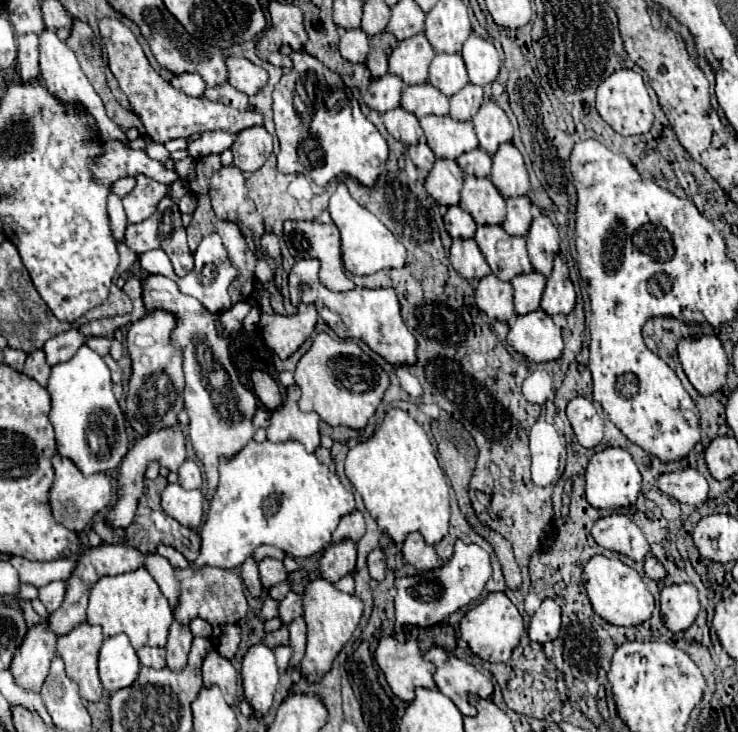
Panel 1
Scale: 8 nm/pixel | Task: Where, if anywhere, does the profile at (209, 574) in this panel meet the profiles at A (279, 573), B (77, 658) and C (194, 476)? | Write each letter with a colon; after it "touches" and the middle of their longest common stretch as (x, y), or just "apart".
A: apart
B: apart
C: apart

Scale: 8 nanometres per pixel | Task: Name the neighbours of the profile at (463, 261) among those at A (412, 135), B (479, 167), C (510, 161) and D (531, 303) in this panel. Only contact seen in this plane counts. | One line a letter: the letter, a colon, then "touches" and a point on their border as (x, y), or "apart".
A: apart
B: apart
C: apart
D: apart

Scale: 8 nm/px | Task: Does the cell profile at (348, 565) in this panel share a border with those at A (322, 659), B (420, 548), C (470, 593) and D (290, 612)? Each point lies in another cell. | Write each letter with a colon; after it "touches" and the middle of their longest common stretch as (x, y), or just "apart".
A: touches (327, 580)
B: apart
C: apart
D: apart

